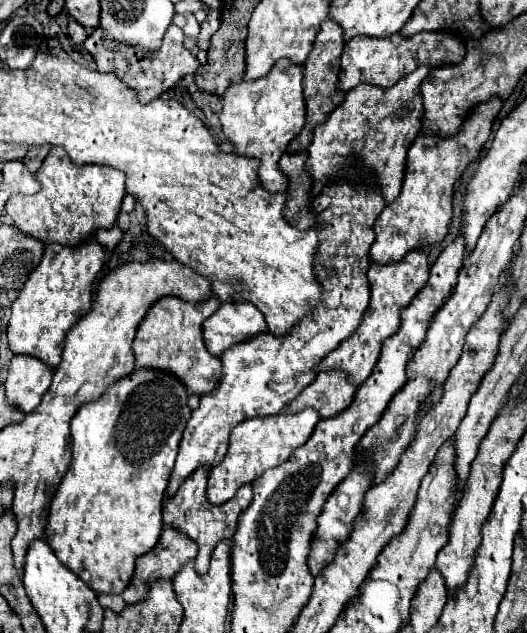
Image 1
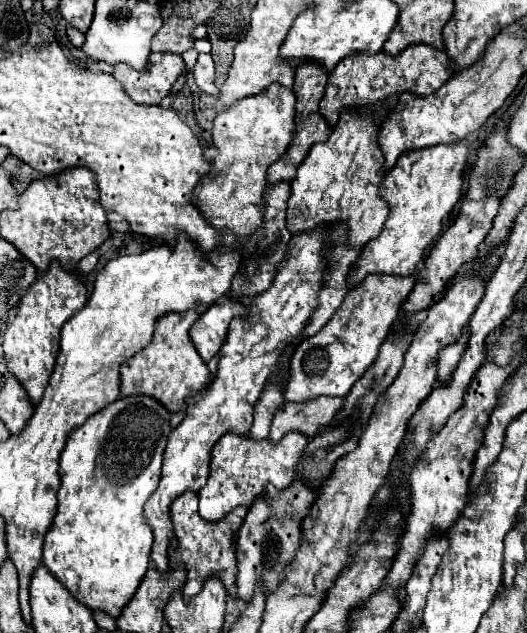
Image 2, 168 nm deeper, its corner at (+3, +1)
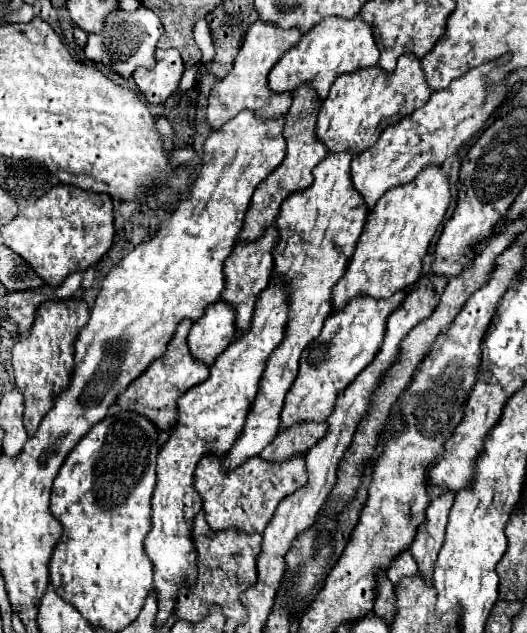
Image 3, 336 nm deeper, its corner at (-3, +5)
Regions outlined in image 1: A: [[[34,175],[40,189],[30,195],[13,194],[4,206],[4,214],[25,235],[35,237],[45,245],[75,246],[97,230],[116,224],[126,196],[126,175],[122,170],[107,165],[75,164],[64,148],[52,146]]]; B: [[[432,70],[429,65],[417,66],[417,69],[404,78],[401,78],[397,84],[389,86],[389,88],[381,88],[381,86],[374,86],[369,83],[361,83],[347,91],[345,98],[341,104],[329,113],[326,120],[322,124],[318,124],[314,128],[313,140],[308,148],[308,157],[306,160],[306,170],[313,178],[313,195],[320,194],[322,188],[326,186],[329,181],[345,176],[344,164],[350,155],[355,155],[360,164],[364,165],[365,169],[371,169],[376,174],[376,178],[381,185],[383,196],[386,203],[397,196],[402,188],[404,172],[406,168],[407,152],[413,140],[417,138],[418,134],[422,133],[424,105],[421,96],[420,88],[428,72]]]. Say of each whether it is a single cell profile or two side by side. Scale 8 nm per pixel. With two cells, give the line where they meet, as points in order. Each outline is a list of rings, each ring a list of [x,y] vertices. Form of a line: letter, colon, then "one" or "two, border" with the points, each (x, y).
A: one
B: one

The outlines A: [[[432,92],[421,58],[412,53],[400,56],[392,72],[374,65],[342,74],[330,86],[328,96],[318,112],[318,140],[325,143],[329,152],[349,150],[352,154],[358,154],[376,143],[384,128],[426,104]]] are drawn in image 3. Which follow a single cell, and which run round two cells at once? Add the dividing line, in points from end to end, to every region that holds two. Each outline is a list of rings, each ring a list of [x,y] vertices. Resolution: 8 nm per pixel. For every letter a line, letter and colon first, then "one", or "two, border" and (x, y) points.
A: one

